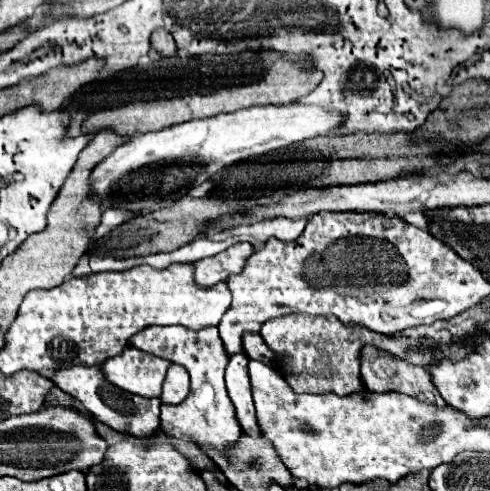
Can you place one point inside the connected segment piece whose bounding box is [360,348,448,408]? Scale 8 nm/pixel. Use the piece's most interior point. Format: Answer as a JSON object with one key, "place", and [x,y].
{"place":[382,372]}

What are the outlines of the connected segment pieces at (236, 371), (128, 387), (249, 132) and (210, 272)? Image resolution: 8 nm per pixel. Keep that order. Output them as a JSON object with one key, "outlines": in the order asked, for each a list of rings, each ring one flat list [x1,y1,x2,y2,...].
{"outlines":[[[236,354,230,358,226,366,226,386,228,386,230,400,234,402,240,426,244,428,246,434,258,438,260,428,256,424,256,410,252,402,250,380,248,380,248,363,249,359,246,354]],[[126,346,120,356,102,364,102,372,110,384,126,392,144,398,158,398,170,364,170,360]],[[288,104,236,110,204,120,188,120,160,132,132,136,92,168,90,194,104,210,122,208,132,214,152,212,180,200,190,188,200,186,212,174,234,162,262,156,314,136,326,136,340,122,342,116,338,112,326,112,318,106]],[[238,242,216,256,198,260,194,264,194,282,200,288,210,288,218,282,224,282,230,274,238,274,244,268,244,262,252,252,254,248,248,242]]]}

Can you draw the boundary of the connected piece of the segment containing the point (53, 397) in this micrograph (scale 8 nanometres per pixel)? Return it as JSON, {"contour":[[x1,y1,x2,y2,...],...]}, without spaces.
{"contour":[[54,388,54,390,48,394,46,406,74,406,74,400,72,400,72,396,68,396,66,392,60,392,60,388]]}

